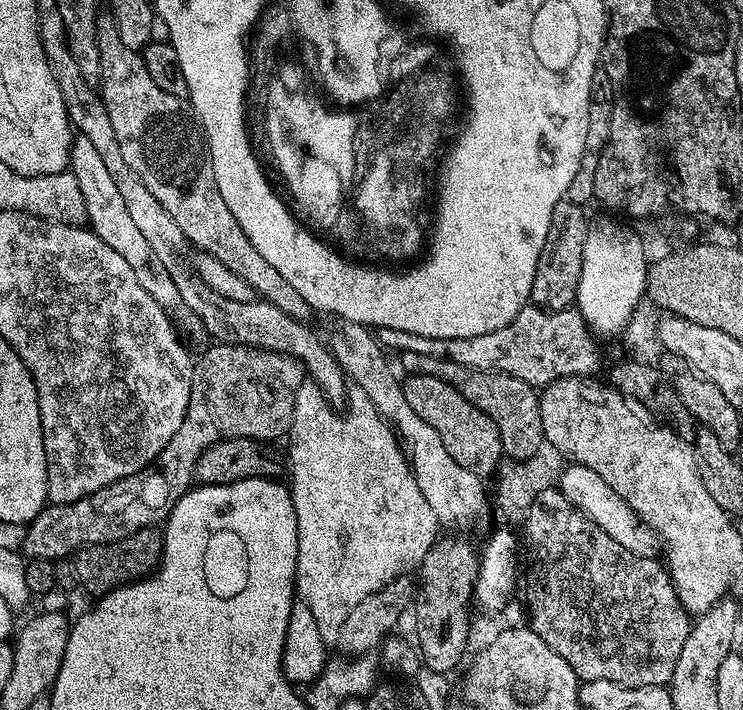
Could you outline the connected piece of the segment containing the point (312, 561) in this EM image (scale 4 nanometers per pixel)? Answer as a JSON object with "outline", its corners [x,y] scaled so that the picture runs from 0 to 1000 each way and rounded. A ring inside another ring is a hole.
{"outline":[[[412,538],[401,549],[398,570],[396,572],[396,589],[393,600],[388,604],[385,624],[389,625],[388,642],[385,637],[385,654],[393,659],[393,676],[390,675],[390,692],[396,707],[396,724],[401,730],[401,792],[398,793],[398,832],[402,844],[413,852],[417,865],[423,865],[423,876],[428,876],[428,890],[433,893],[437,908],[447,910],[458,900],[458,889],[471,870],[471,859],[487,848],[498,837],[503,837],[511,828],[521,828],[529,821],[530,814],[540,810],[541,803],[555,803],[571,790],[571,783],[587,768],[594,754],[595,739],[592,731],[579,718],[579,707],[573,707],[573,696],[560,677],[560,669],[555,666],[555,655],[546,641],[540,621],[536,618],[529,601],[499,572],[479,575],[470,586],[456,586],[454,576],[440,568],[436,551],[428,542]]]}

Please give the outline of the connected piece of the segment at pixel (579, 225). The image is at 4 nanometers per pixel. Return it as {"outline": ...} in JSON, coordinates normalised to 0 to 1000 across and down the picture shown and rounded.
{"outline":[[[755,279],[751,290],[746,290],[740,324],[719,380],[713,423],[720,432],[734,434],[738,439],[755,439],[774,430],[778,397],[783,392],[783,355],[789,352],[789,330],[794,320],[794,308],[786,297],[782,289],[763,279]]]}

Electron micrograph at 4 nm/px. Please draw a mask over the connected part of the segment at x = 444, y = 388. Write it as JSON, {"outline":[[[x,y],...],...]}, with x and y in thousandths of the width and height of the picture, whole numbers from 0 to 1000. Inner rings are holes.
{"outline":[[[550,528],[542,537],[546,566],[552,566],[552,577],[590,606],[590,617],[600,623],[600,634],[606,634],[606,645],[616,651],[616,656],[627,656],[639,670],[659,672],[674,658],[678,630],[670,611],[670,600],[643,572],[638,572],[611,544],[595,538],[595,532],[583,530]],[[674,648],[674,649],[673,649]]]}

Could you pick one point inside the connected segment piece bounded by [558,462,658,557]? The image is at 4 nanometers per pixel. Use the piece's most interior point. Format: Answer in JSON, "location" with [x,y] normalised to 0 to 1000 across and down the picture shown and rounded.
{"location":[790,692]}

